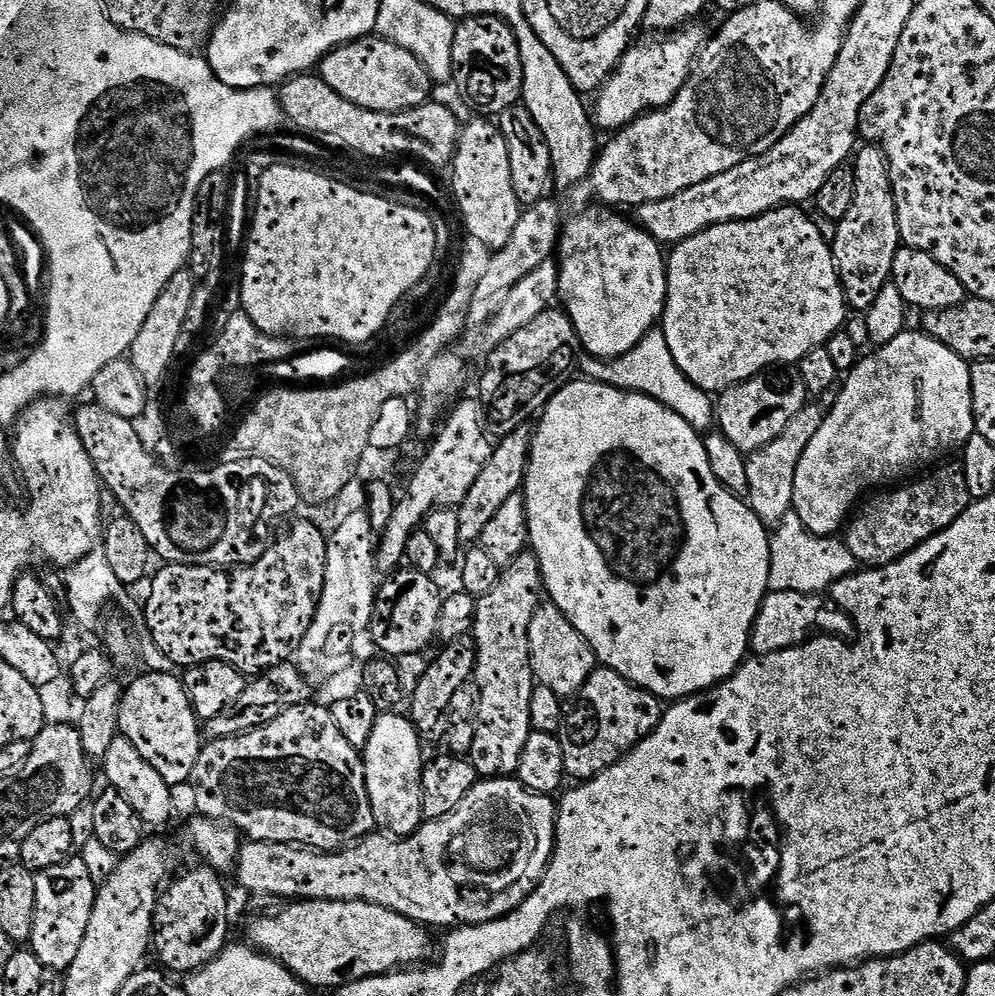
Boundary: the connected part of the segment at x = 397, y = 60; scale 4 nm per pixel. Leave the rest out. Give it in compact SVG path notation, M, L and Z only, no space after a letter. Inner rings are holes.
M376 34L365 36L362 40L351 40L349 44L342 44L328 53L318 65L318 75L326 82L326 86L330 86L330 90L342 94L346 102L354 102L354 106L362 106L375 112L405 112L407 108L417 108L419 104L429 103L431 96L428 95L434 89L432 76L418 57L410 54L410 50L400 44Z

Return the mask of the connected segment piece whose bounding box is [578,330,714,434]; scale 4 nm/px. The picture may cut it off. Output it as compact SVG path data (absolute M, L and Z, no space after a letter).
M663 331L647 332L638 342L638 346L634 346L634 350L613 360L597 360L594 356L585 355L579 361L578 368L579 371L580 368L584 371L581 373L587 379L621 388L624 392L637 392L654 398L662 406L674 410L678 418L686 418L686 422L690 422L690 426L701 434L707 433L713 427L713 397L701 390L694 382L690 382L686 374L682 374L678 362L674 362L674 354L670 354L670 346L666 342Z

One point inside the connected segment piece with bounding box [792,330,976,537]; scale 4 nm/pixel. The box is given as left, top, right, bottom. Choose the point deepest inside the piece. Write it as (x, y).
(906, 406)

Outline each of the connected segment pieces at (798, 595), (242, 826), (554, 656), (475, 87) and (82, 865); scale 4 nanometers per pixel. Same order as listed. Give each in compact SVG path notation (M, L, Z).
M769 591L764 597L762 606L758 610L758 618L752 627L750 648L755 655L765 656L774 654L778 650L796 648L817 633L848 638L853 632L854 625L849 616L823 595L811 592Z
M316 702L299 704L293 708L287 708L278 718L274 718L268 724L261 724L249 731L241 732L238 736L220 736L213 744L205 743L200 750L200 757L192 771L191 787L196 787L196 808L201 817L209 820L218 820L222 824L231 824L237 832L247 836L248 820L256 828L248 832L249 841L265 840L275 844L299 844L305 848L314 848L317 852L334 852L347 848L349 844L364 839L377 827L374 818L374 810L370 806L370 798L366 790L366 778L364 777L364 757L346 738L342 738L342 730L334 726L334 718L327 707L319 708Z
M551 602L541 603L530 622L530 662L532 675L539 683L550 686L554 694L561 698L575 697L581 686L590 678L598 666L596 655L591 646L578 634L578 630L568 621L566 614L558 610Z
M469 16L456 24L452 80L480 114L499 114L521 99L522 58L516 35L505 20L496 16Z
M69 858L50 870L36 873L36 909L30 951L48 968L67 970L82 950L82 938L86 938L86 926L90 926L90 914L94 910L98 884L88 869L88 860Z

